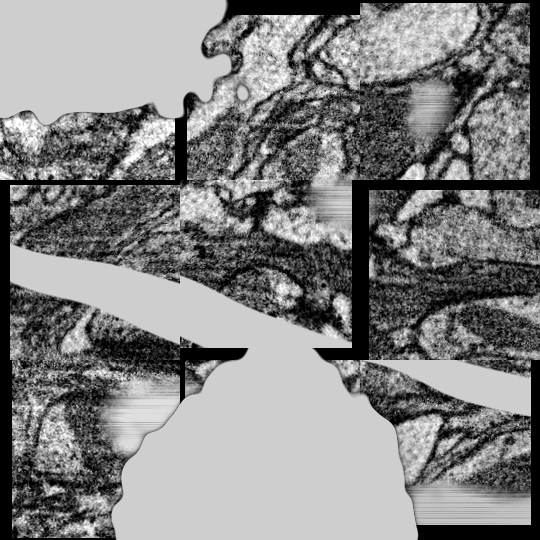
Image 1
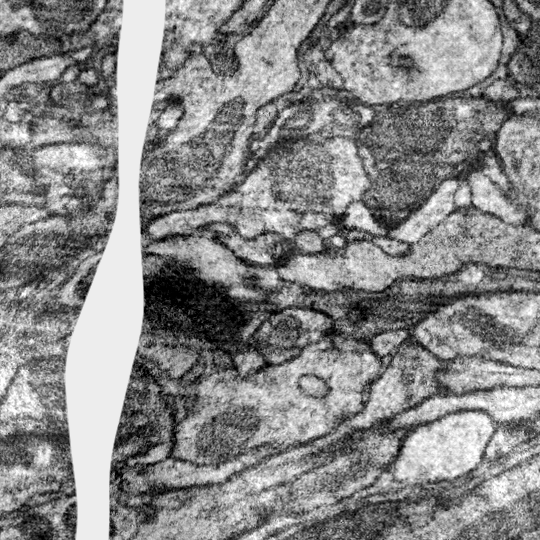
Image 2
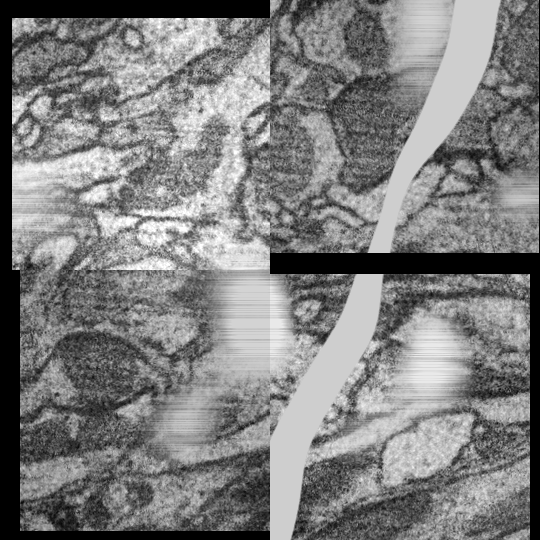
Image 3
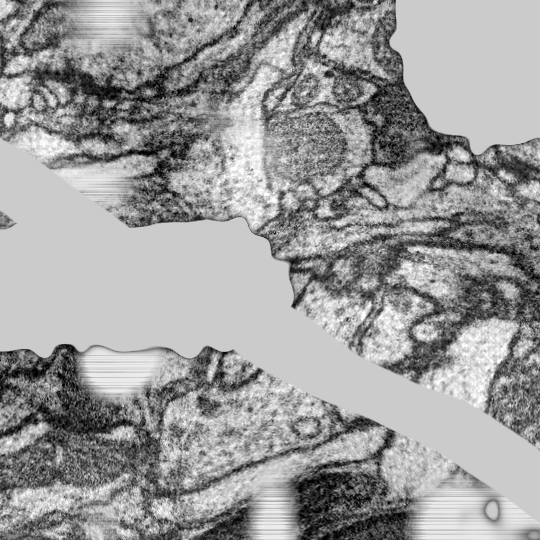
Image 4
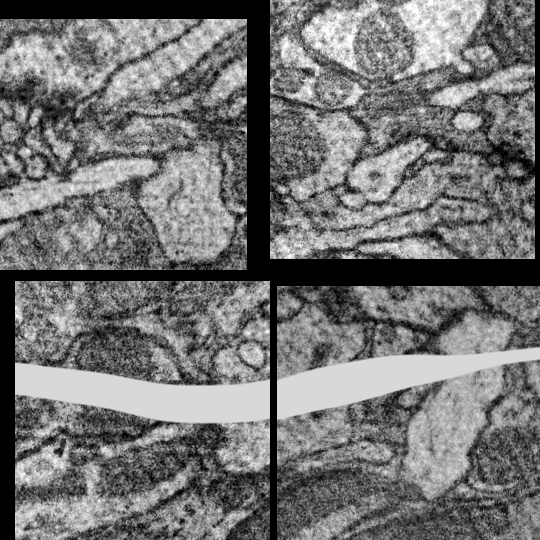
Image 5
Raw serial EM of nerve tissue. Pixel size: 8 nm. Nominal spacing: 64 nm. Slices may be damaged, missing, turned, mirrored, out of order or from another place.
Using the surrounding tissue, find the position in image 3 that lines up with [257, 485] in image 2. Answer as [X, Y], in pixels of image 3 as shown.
[252, 467]

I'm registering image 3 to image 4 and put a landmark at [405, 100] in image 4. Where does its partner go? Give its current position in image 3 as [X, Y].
[376, 98]

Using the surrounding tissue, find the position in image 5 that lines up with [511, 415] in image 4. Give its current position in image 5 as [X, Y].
[496, 479]

